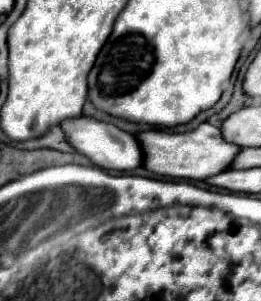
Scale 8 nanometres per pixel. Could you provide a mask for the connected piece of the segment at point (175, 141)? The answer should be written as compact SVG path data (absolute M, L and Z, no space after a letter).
M202 122L196 130L190 132L162 132L162 130L144 130L134 134L142 144L142 166L154 174L166 174L166 178L184 178L184 180L204 180L208 176L220 174L230 168L234 156L240 152L234 144L228 144L220 128Z

